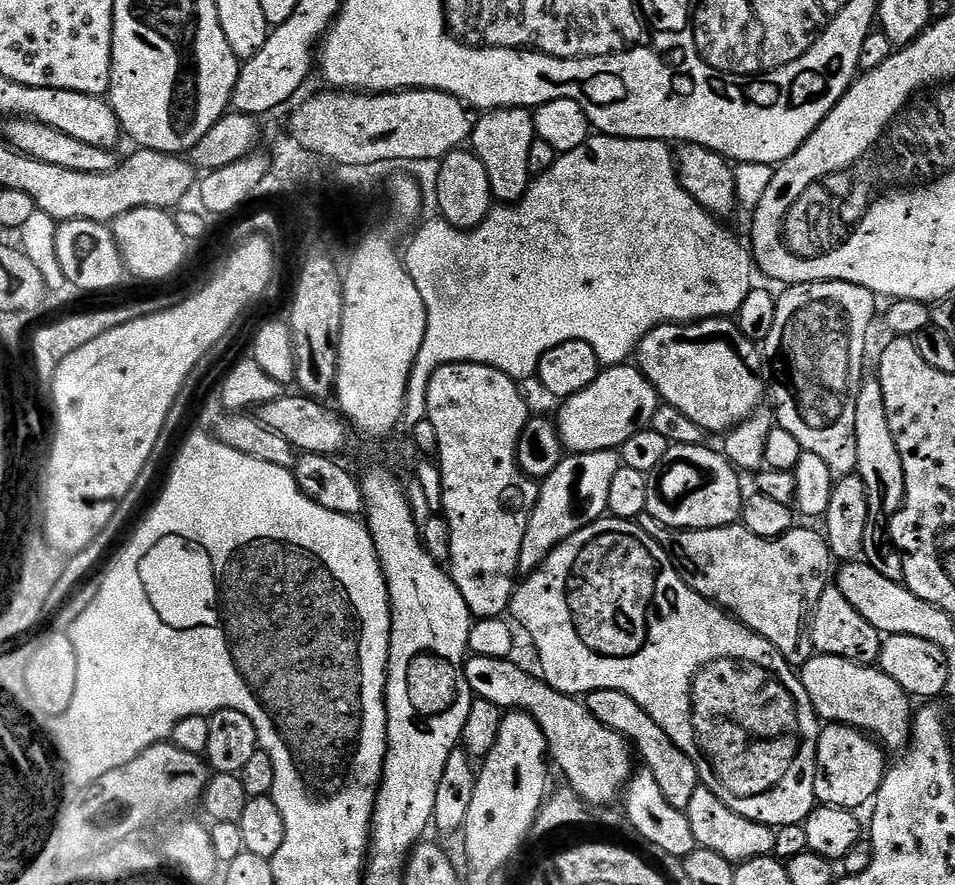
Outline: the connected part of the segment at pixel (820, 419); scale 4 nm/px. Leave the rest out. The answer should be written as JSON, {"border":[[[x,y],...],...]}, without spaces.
{"border":[[[819,280],[809,284],[794,284],[783,289],[784,293],[778,296],[776,301],[776,313],[774,314],[774,326],[770,329],[768,339],[762,344],[762,352],[766,357],[767,367],[772,368],[776,375],[776,404],[774,403],[774,420],[779,427],[790,430],[794,438],[798,438],[801,449],[810,454],[818,454],[826,466],[830,466],[833,477],[850,476],[857,471],[858,446],[854,434],[854,410],[858,410],[858,394],[862,390],[866,373],[864,373],[864,355],[868,352],[868,331],[872,328],[872,319],[876,316],[876,304],[878,297],[866,286],[858,286],[854,282],[842,282],[841,280]]]}

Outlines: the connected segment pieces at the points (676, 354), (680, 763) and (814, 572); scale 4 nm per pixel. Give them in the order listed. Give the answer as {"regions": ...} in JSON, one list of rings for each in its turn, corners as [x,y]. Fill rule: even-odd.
{"regions":[[[[732,318],[697,320],[686,324],[659,324],[636,345],[634,360],[641,374],[656,387],[661,401],[682,410],[686,418],[698,422],[698,426],[702,426],[708,434],[727,433],[752,415],[763,401],[760,399],[764,396],[764,376],[760,371],[765,371],[766,364],[762,359],[761,349],[742,332],[737,321]]],[[[594,690],[587,693],[586,707],[590,714],[594,714],[594,718],[598,718],[598,722],[602,722],[602,726],[622,734],[625,740],[631,743],[639,759],[640,756],[644,759],[643,767],[648,768],[650,774],[654,774],[654,782],[658,782],[658,790],[666,794],[666,802],[670,802],[670,806],[675,808],[687,809],[688,803],[701,787],[700,775],[692,759],[668,737],[666,730],[662,730],[658,722],[651,720],[646,710],[642,710],[642,706],[634,702],[634,698],[618,690]]],[[[645,514],[638,523],[642,530],[646,530],[646,534],[650,534],[650,538],[654,538],[668,551],[672,567],[678,570],[685,584],[717,608],[723,608],[750,631],[766,638],[766,642],[770,642],[770,646],[774,646],[774,650],[778,650],[778,654],[782,654],[782,658],[786,658],[786,662],[793,668],[803,668],[804,663],[814,655],[812,630],[806,621],[816,609],[818,598],[822,598],[822,590],[829,587],[830,573],[834,568],[827,539],[817,529],[816,533],[812,528],[796,526],[791,532],[767,540],[758,538],[758,534],[750,534],[750,530],[740,522],[721,528],[668,528]]]]}

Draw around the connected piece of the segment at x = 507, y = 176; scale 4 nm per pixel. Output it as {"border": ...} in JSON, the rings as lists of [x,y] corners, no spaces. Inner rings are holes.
{"border":[[[494,108],[477,119],[470,148],[482,162],[490,178],[492,195],[500,204],[514,204],[524,197],[530,183],[526,161],[530,158],[530,146],[537,138],[532,112],[527,108]]]}

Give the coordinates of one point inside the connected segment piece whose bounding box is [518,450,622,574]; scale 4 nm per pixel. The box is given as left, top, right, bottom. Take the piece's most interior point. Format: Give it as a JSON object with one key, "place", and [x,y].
{"place":[577,492]}

